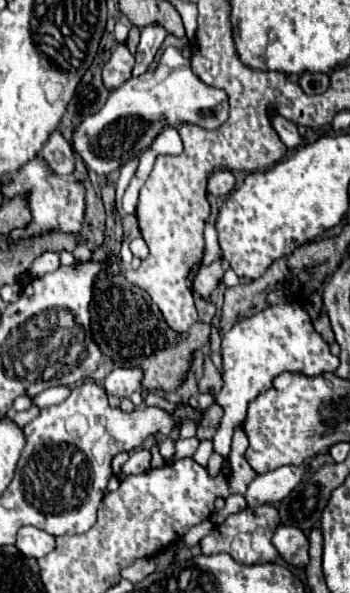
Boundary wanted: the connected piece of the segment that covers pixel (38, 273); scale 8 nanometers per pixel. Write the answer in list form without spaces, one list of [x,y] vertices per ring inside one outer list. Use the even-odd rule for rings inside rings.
[[[43,253],[37,257],[31,269],[31,277],[43,277],[45,273],[53,273],[59,269],[59,255],[57,253]]]

